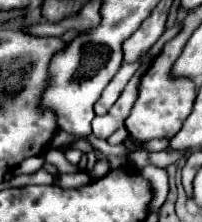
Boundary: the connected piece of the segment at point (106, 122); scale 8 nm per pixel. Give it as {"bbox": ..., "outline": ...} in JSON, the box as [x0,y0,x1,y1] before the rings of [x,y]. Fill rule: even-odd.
{"bbox":[93,63,149,139],"outline":[[[149,63],[143,65],[143,67],[139,69],[139,73],[127,83],[127,87],[123,89],[121,97],[119,97],[117,103],[109,109],[107,115],[93,119],[93,133],[95,133],[95,137],[107,139],[113,131],[117,131],[119,127],[123,127],[123,121],[127,119],[127,115],[129,115],[129,111],[131,111],[131,107],[133,107],[133,103],[135,103],[135,99],[137,99],[139,79],[141,79],[141,75],[147,71],[147,67],[149,67]]]}

